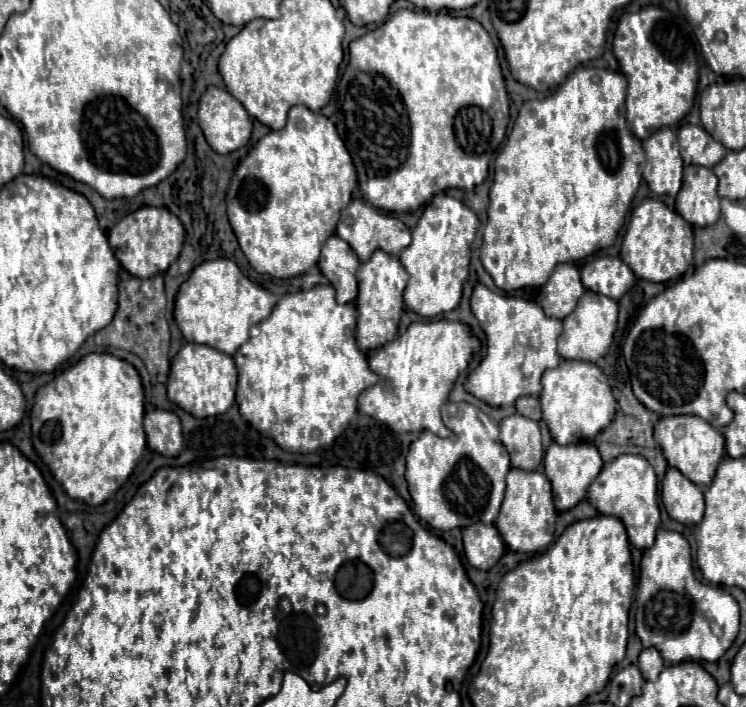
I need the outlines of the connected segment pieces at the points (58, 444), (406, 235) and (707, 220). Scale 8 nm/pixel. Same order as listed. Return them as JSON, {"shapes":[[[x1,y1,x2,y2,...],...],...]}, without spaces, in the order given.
{"shapes":[[[88,353,76,365,36,391,32,409,32,443,72,499,100,505,128,479,146,449,143,419,144,389,134,365,110,353]],[[360,199,350,201,350,205,340,213,336,235,340,235,356,251,356,255,358,255,360,261,368,261,370,255,376,249,382,249,382,251,386,251,386,253,390,253,390,255,396,257,410,243,410,229,398,217,386,215,386,213,370,207,368,203,360,201]],[[686,165,682,187,676,197,676,211,694,227,714,225,720,217,720,197,716,187,718,179,712,169]]]}

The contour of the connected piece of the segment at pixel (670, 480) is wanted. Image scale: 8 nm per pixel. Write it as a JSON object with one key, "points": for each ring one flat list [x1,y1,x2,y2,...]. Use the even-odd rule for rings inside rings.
{"points":[[668,467,662,481,662,503,668,515,684,525,696,525,704,517,702,489,684,477,676,467]]}

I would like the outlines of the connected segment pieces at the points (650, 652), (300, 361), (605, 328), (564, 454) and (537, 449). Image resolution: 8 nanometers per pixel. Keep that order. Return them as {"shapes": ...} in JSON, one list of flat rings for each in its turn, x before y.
{"shapes":[[[646,647,646,649,640,651,638,667,640,667,644,679,656,681,658,675,660,675,660,671,664,669,664,659,662,659,662,655,654,647]],[[316,285,308,291,284,295,270,317,250,329,250,339,236,351,234,361,238,367,236,403,242,417,290,453,314,453,330,445,356,415,358,395,380,381,356,345,356,305,340,305,332,285]],[[586,291,578,299,576,309,564,319,564,333,558,339,560,357,594,363,598,357,608,353,616,331,616,321,618,321,618,303,606,295,596,295,594,291]],[[580,441,572,445,558,445,552,443,546,449,544,457,544,473,552,483,552,493,554,493,554,505,558,511,568,511,576,503,580,503,586,497,586,491,592,483,592,479,600,473,602,469,602,457,592,441]],[[510,415,500,421,500,441,510,453,512,467,534,471,544,457,542,435,536,421,524,415]]]}

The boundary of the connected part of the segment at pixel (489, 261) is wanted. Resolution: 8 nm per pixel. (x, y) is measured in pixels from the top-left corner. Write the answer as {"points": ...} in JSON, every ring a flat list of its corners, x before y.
{"points":[[578,67,556,93,520,107,512,133,494,161,488,223,480,247,480,261,502,291,542,287,558,263,584,259,616,241,642,179,634,159,636,137,628,131,624,101,626,79,622,73]]}

